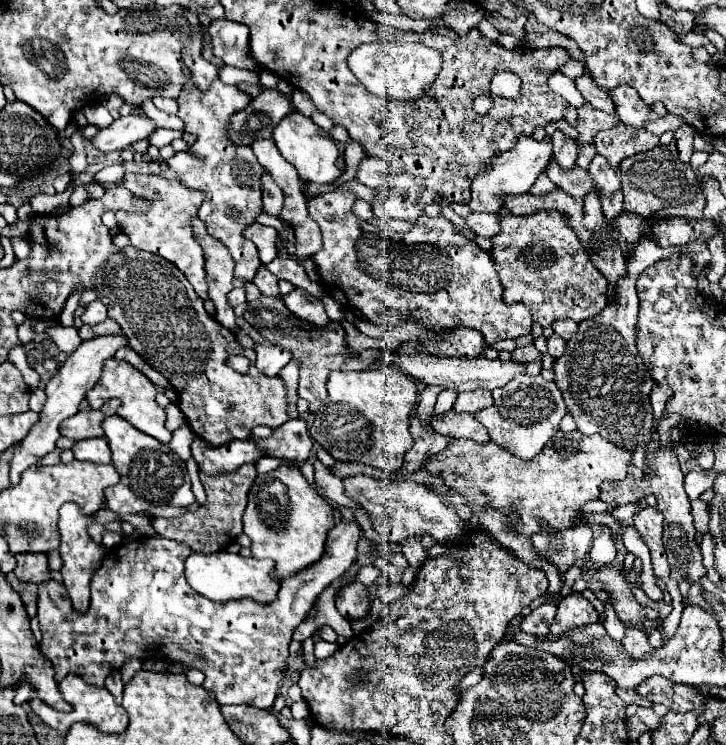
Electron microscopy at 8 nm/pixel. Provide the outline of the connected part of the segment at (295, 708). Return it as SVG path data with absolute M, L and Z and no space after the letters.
M303 699L297 702L293 702L290 706L290 709L294 719L306 719L310 716L309 706Z

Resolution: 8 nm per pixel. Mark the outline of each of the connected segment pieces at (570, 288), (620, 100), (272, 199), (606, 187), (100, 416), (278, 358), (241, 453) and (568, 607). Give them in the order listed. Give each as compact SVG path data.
M541 210L539 214L499 214L501 232L491 240L491 258L503 286L503 302L523 302L535 322L543 328L555 320L593 318L607 304L607 278L595 270L579 236L563 222L561 214Z
M623 84L615 90L611 90L611 98L615 102L615 110L617 110L617 116L623 124L627 126L635 126L635 128L645 128L647 120L649 120L649 112L651 112L651 106L647 106L635 88Z
M263 174L263 210L265 214L275 218L279 218L283 210L283 192L269 174Z
M595 156L589 164L589 174L597 186L597 190L603 194L603 196L611 196L615 192L621 190L621 180L617 176L615 170L611 170L611 166L607 166L607 160L603 156Z
M107 400L101 410L93 410L83 406L79 410L79 414L75 414L75 418L67 418L67 422L63 422L61 426L61 436L71 438L71 440L83 440L83 438L97 438L103 436L101 430L101 422L107 416L113 416L115 410L119 406L119 400Z
M255 342L255 354L257 354L255 366L267 376L277 376L279 370L291 360L289 350L283 350L281 346L269 346L263 342Z
M195 438L191 444L191 454L199 470L207 476L213 476L213 474L229 474L247 462L257 462L263 456L263 450L255 446L253 440L231 442L221 448L209 448L203 442L203 438Z
M571 592L557 606L557 614L551 624L551 634L563 634L569 628L595 624L597 620L599 612L593 608L593 604L585 600L579 592Z

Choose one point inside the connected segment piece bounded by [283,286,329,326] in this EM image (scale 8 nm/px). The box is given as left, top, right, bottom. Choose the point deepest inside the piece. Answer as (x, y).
(306, 306)

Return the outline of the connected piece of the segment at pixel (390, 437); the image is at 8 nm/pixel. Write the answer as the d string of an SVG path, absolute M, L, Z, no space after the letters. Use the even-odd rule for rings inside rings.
M382 364L378 369L361 370L359 372L343 372L333 370L327 382L327 402L315 414L315 422L309 428L311 438L319 442L335 460L351 460L367 466L377 466L383 472L393 472L401 468L405 452L413 446L413 438L409 434L409 416L417 404L417 384L398 367Z

